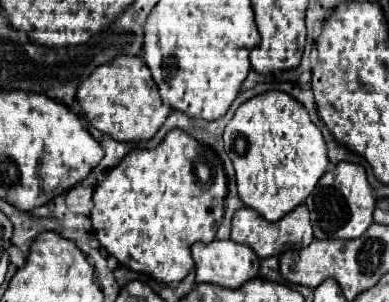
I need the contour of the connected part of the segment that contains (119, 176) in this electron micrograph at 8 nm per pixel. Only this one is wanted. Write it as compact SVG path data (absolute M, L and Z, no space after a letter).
M170 131L156 149L142 149L128 153L116 167L112 167L104 181L94 191L94 207L90 211L94 235L106 251L118 259L120 265L146 273L166 285L178 285L194 267L190 245L196 241L212 243L222 221L226 197L226 173L212 151L212 147L198 143L188 133Z

